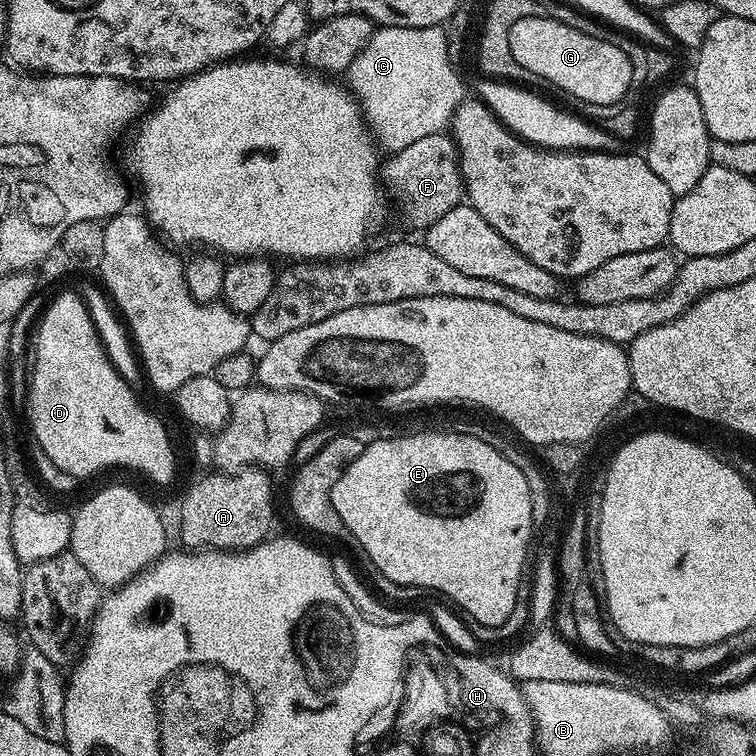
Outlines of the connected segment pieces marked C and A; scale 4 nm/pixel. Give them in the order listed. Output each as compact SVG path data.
M380 26L373 31L368 45L349 66L346 73L347 87L364 113L364 123L368 125L368 131L372 133L375 143L383 151L385 148L386 153L393 154L413 145L420 138L443 133L451 125L452 116L458 110L458 106L464 103L466 85L461 79L461 73L447 57L447 40L445 29L440 26L434 28Z
M255 466L231 474L212 473L204 474L180 504L181 545L188 550L238 552L263 544L272 528L271 475Z

